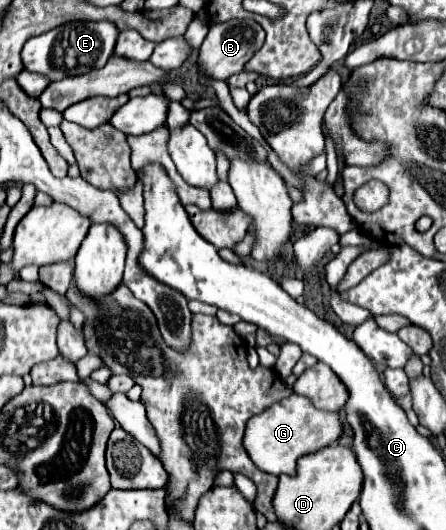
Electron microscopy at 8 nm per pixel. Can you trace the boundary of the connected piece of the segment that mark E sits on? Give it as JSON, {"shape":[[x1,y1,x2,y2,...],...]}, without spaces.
{"shape":[[70,22,70,24,58,26,56,30,50,30,48,34,40,34,40,36,30,38,22,48,22,64,26,70,42,74,50,82,62,80,64,76,82,76,94,68,102,68,108,62,108,58,114,52,116,38,118,38,118,30,112,26,112,22,74,22,74,24]]}

